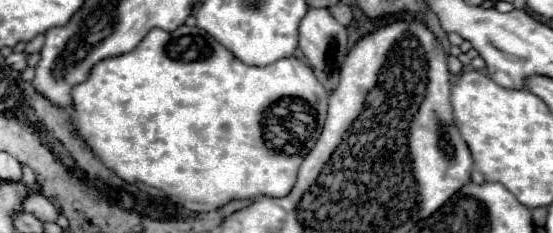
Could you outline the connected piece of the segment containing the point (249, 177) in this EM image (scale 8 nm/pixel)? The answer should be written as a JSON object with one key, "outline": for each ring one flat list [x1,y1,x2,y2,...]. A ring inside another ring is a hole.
{"outline":[[180,26,174,32,164,32,160,28,152,28,146,34,146,38,132,52,98,62,92,68,88,80,74,88,72,96,74,96,74,126,78,128,82,138,90,144,90,148,98,154,98,158,104,164,108,164,108,168,112,168,122,180,128,180,128,184,136,184,136,188,140,188,142,192,148,192,150,196,168,198,174,204,180,204,194,212,212,212,212,210,228,204,230,200,248,200,248,198,256,198,262,194,278,196,278,198,286,196,296,182,298,168,304,160,306,142,310,140,314,130,322,130,322,124,326,120,326,106,328,106,326,88,318,82,312,66,306,64,302,58,296,58,296,56,282,58,282,60,278,60,270,66,264,66,264,68,248,66,248,64,240,62,230,50,226,50,216,38,202,32,200,28,190,28,190,26],[272,130,280,130,278,134,284,136,284,142,280,144,280,148,274,148,274,144,272,144]]}

